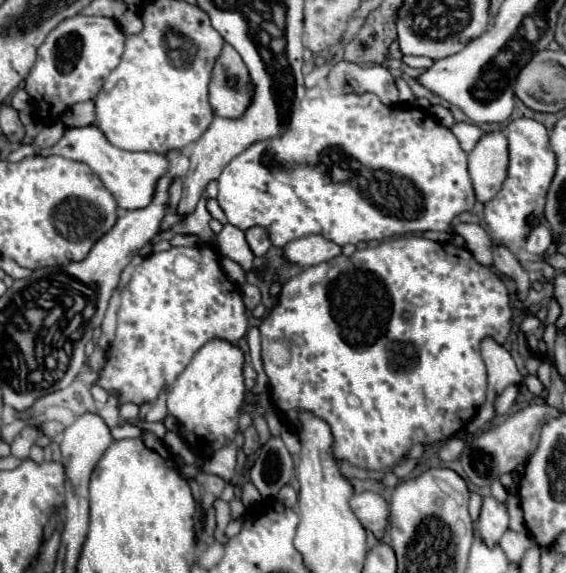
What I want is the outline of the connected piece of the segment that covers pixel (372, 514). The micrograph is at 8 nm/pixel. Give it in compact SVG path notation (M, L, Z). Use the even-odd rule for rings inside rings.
M362 492L362 494L354 494L354 498L350 500L350 506L354 514L358 514L366 530L372 530L376 538L382 538L382 530L388 524L386 500L376 492Z

